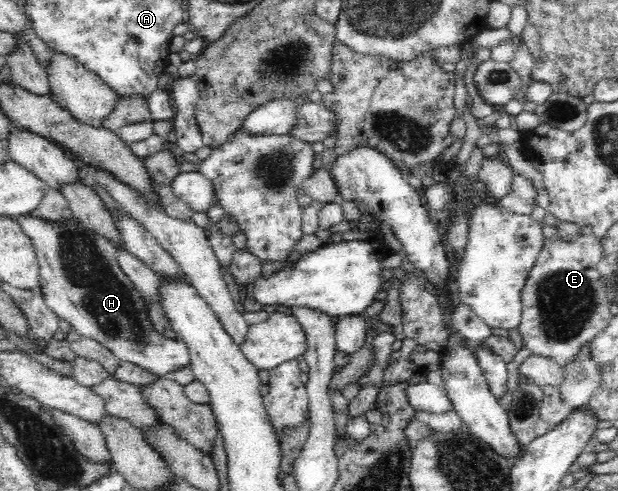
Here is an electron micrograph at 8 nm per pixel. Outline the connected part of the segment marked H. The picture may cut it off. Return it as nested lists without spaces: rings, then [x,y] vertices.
[[[17,216],[26,236],[33,242],[39,263],[39,284],[46,305],[66,320],[80,335],[107,347],[118,361],[130,362],[165,376],[183,386],[194,381],[188,344],[158,333],[144,307],[145,300],[118,265],[116,247],[94,231],[84,229],[75,217],[60,223],[39,217]]]

